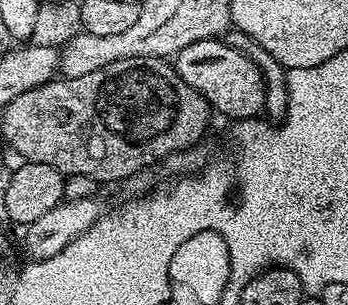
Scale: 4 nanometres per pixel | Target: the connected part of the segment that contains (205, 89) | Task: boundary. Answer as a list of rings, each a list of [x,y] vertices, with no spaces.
[[[216,38],[214,40],[193,42],[189,46],[185,46],[185,50],[181,50],[174,57],[173,63],[179,72],[180,78],[189,86],[193,86],[193,90],[200,92],[218,115],[220,112],[223,116],[231,116],[230,119],[232,121],[250,120],[258,117],[264,111],[266,83],[263,81],[261,70],[258,69],[258,66],[249,57],[239,53],[233,46],[224,44],[222,39]]]

